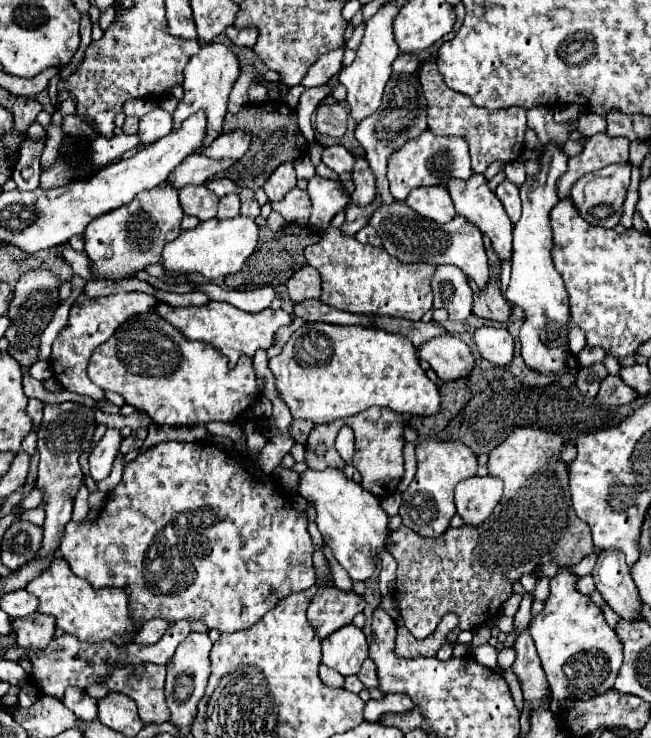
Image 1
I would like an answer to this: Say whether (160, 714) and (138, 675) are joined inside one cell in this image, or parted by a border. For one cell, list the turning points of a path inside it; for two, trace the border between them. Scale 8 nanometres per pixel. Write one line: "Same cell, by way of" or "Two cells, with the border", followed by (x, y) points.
Same cell, by way of (152, 715)

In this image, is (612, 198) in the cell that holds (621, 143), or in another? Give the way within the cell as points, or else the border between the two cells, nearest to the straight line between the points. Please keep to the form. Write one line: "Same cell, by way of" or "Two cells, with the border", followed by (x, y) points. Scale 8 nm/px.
Two cells, with the border (569, 198), (571, 190), (575, 185), (575, 182), (577, 182), (579, 178), (585, 176), (585, 174), (597, 172), (611, 164), (625, 163), (629, 161)

